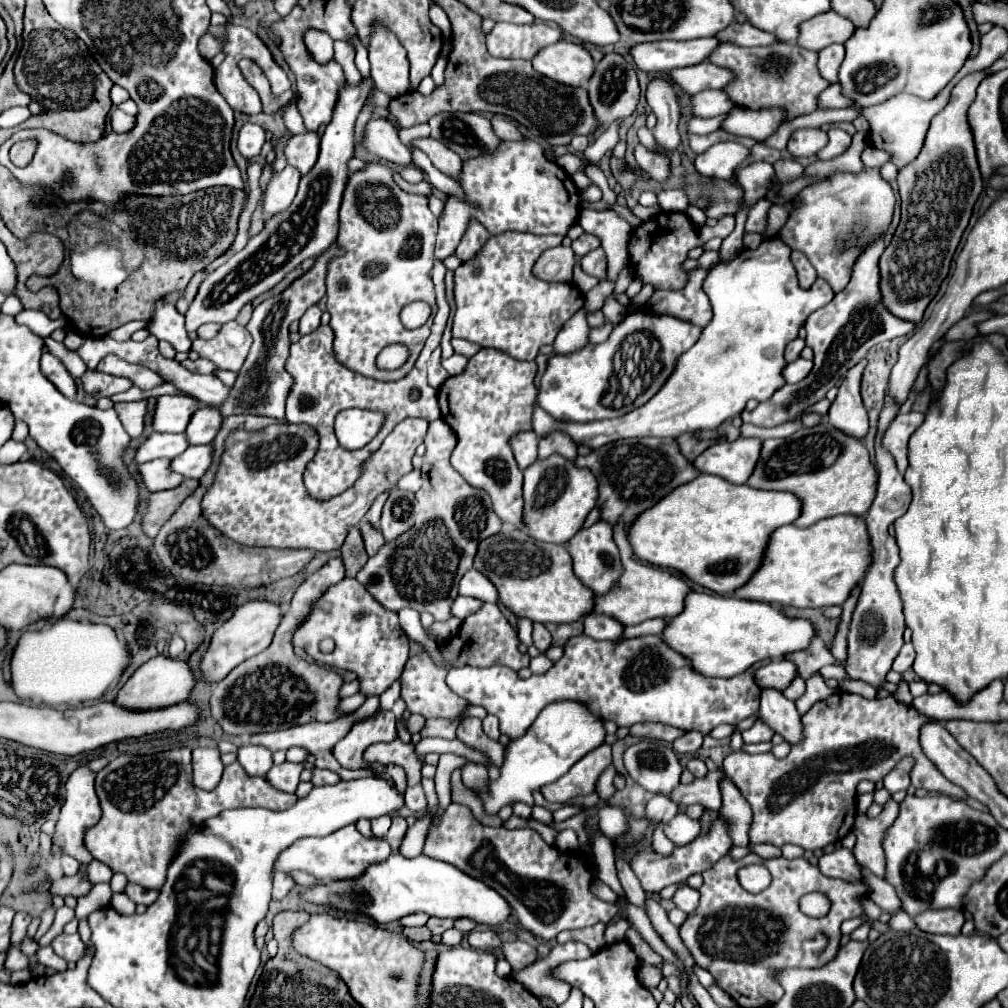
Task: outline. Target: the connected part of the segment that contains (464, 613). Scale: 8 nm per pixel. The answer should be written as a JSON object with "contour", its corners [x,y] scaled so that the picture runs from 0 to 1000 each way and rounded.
{"contour":[[[455,591],[455,593],[451,593],[451,597],[449,597],[449,601],[447,601],[447,609],[451,611],[451,613],[463,613],[467,607],[473,607],[475,603],[477,603],[477,599],[479,597],[475,597],[475,595],[471,595],[471,593],[459,593],[459,591]]]}

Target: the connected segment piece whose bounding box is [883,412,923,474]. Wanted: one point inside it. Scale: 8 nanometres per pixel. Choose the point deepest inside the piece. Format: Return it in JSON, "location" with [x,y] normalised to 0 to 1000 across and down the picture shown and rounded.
{"location":[888,435]}

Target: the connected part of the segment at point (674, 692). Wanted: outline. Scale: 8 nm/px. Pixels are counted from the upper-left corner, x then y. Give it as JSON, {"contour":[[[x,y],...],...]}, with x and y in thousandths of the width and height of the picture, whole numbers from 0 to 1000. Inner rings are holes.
{"contour":[[[580,629],[566,633],[561,639],[561,649],[557,655],[551,657],[549,667],[543,667],[539,671],[527,671],[523,675],[517,675],[511,665],[499,661],[499,659],[489,659],[485,663],[451,663],[443,671],[443,681],[465,694],[467,698],[479,700],[485,708],[491,708],[495,712],[495,722],[499,728],[505,732],[517,730],[535,710],[535,706],[545,700],[547,696],[557,696],[557,694],[570,694],[576,696],[586,708],[598,712],[598,714],[608,714],[612,720],[626,720],[630,716],[658,716],[670,722],[676,722],[680,726],[691,724],[695,728],[703,728],[709,720],[713,718],[733,718],[735,714],[747,710],[753,702],[753,681],[747,675],[747,667],[765,655],[751,657],[745,665],[737,667],[737,671],[727,671],[727,673],[699,673],[693,671],[691,667],[686,667],[682,655],[674,651],[672,647],[666,647],[654,631],[636,631],[630,635],[618,635],[618,637],[592,637],[582,633]],[[572,633],[578,633],[576,639],[572,639]]]}

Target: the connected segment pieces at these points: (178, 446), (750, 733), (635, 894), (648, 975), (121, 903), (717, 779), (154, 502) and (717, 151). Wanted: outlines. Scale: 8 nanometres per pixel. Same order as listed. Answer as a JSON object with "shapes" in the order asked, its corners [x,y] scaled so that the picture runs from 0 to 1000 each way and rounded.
{"shapes":[[[[152,429],[148,435],[140,438],[140,442],[134,446],[134,458],[150,458],[154,454],[174,454],[180,448],[186,446],[184,431],[156,431]]],[[[749,716],[743,724],[737,726],[737,736],[739,738],[753,738],[753,736],[763,736],[767,730],[765,722],[761,722],[757,716]]],[[[612,849],[612,869],[614,869],[614,873],[616,873],[616,879],[618,879],[618,883],[620,883],[622,893],[628,895],[630,899],[640,901],[640,885],[638,885],[638,881],[636,881],[636,877],[634,877],[630,865],[626,863],[626,859],[624,859],[616,849]]],[[[636,958],[634,960],[634,974],[642,980],[648,982],[656,974],[656,966],[648,958]]],[[[112,887],[110,897],[118,907],[132,907],[134,905],[134,897],[130,897],[130,893],[126,893],[126,889],[122,889],[122,887]]],[[[705,764],[699,772],[689,772],[686,778],[674,778],[670,788],[666,788],[668,796],[676,796],[680,800],[684,798],[695,798],[703,804],[713,804],[716,798],[715,776],[719,774],[717,764]]],[[[182,476],[182,480],[178,480],[176,484],[148,490],[146,504],[142,508],[142,528],[148,534],[154,534],[162,518],[168,516],[170,508],[174,508],[180,496],[184,496],[184,492],[188,492],[193,484],[195,484],[195,476]]],[[[713,141],[689,157],[689,169],[699,177],[723,179],[743,149],[731,141]]]]}

